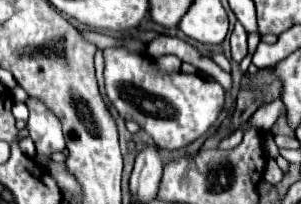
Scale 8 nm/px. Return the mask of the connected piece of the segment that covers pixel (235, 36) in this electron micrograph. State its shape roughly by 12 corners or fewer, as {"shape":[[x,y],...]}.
{"shape":[[239,22],[231,34],[231,54],[241,60],[247,54],[247,32]]}

